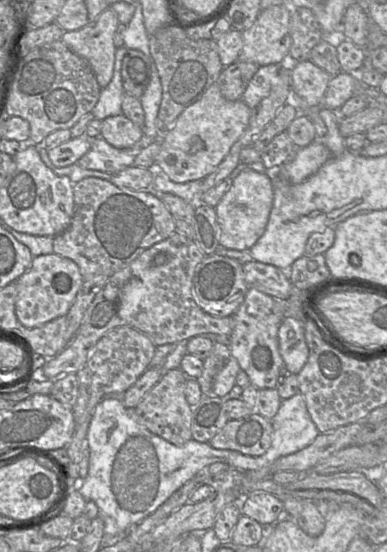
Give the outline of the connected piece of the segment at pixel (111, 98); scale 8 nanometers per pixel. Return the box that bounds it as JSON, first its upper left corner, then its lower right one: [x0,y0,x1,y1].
[91,46,127,121]

